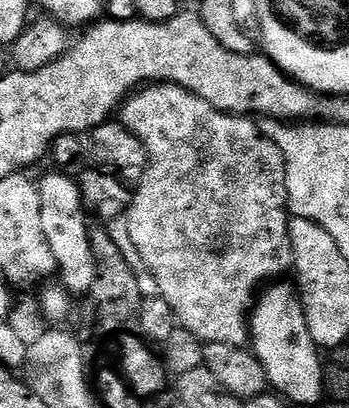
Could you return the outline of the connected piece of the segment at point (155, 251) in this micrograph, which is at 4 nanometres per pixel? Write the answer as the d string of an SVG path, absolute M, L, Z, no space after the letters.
M152 84L143 86L126 97L120 108L120 123L129 132L136 134L146 148L147 166L142 180L133 189L130 209L125 220L128 222L128 235L136 245L136 251L148 270L148 274L156 282L158 296L166 300L174 312L174 318L181 327L186 328L203 345L224 342L224 346L246 348L250 339L248 317L256 300L256 293L263 286L277 281L291 271L294 266L292 242L290 241L290 221L292 219L286 207L286 167L284 158L278 153L278 148L264 133L258 129L257 123L249 116L231 116L228 112L216 110L204 98L192 94L175 84Z

